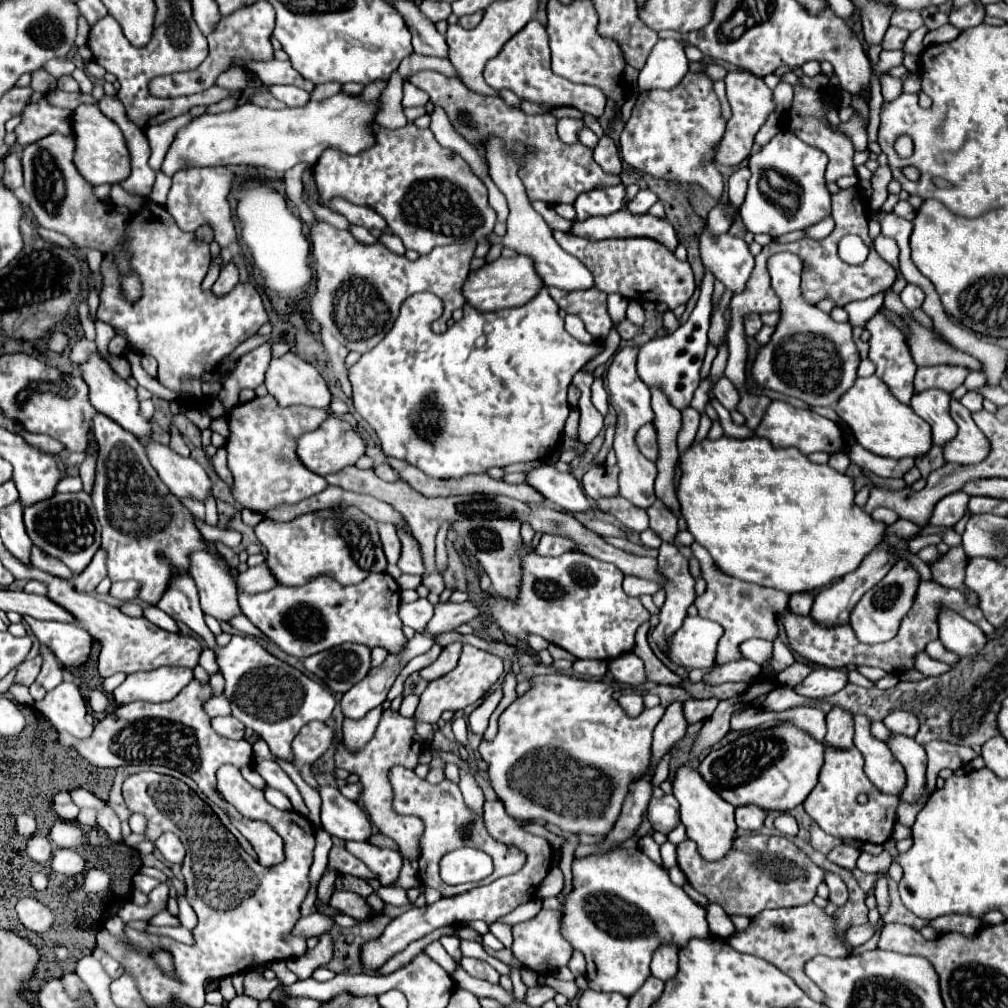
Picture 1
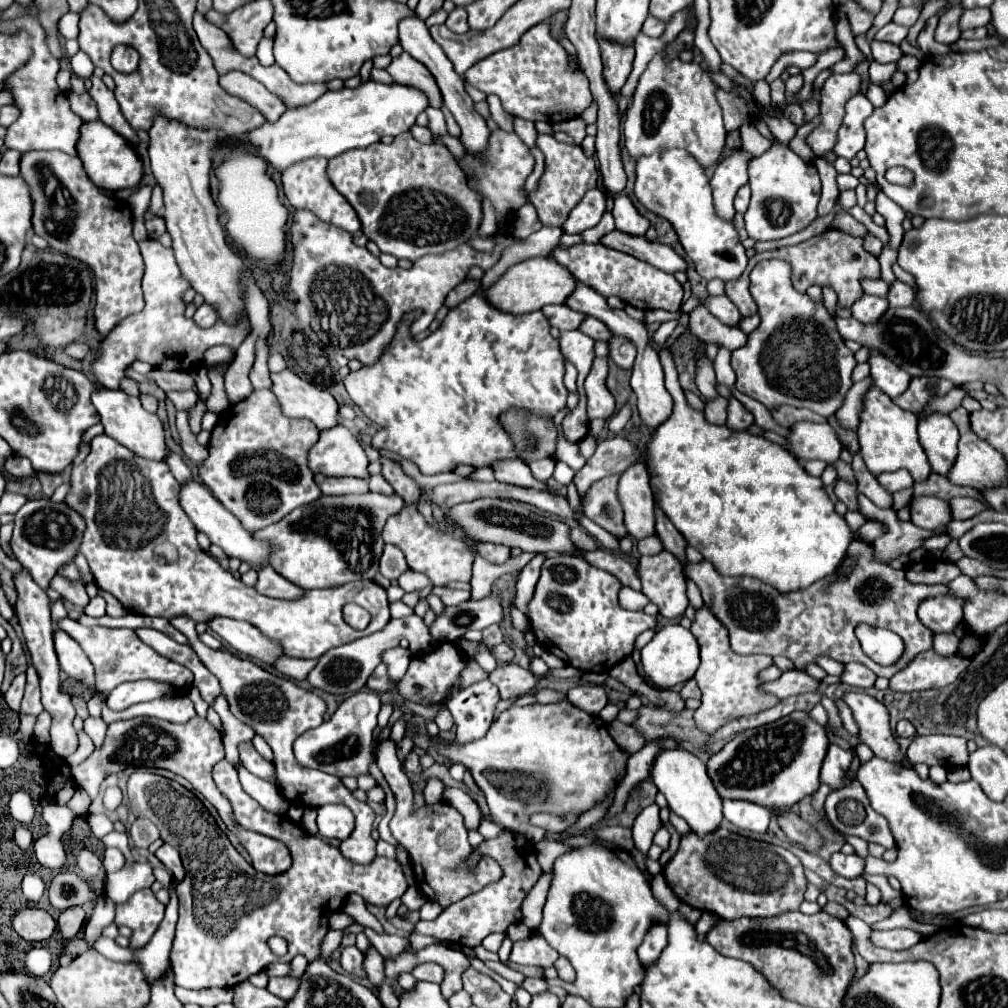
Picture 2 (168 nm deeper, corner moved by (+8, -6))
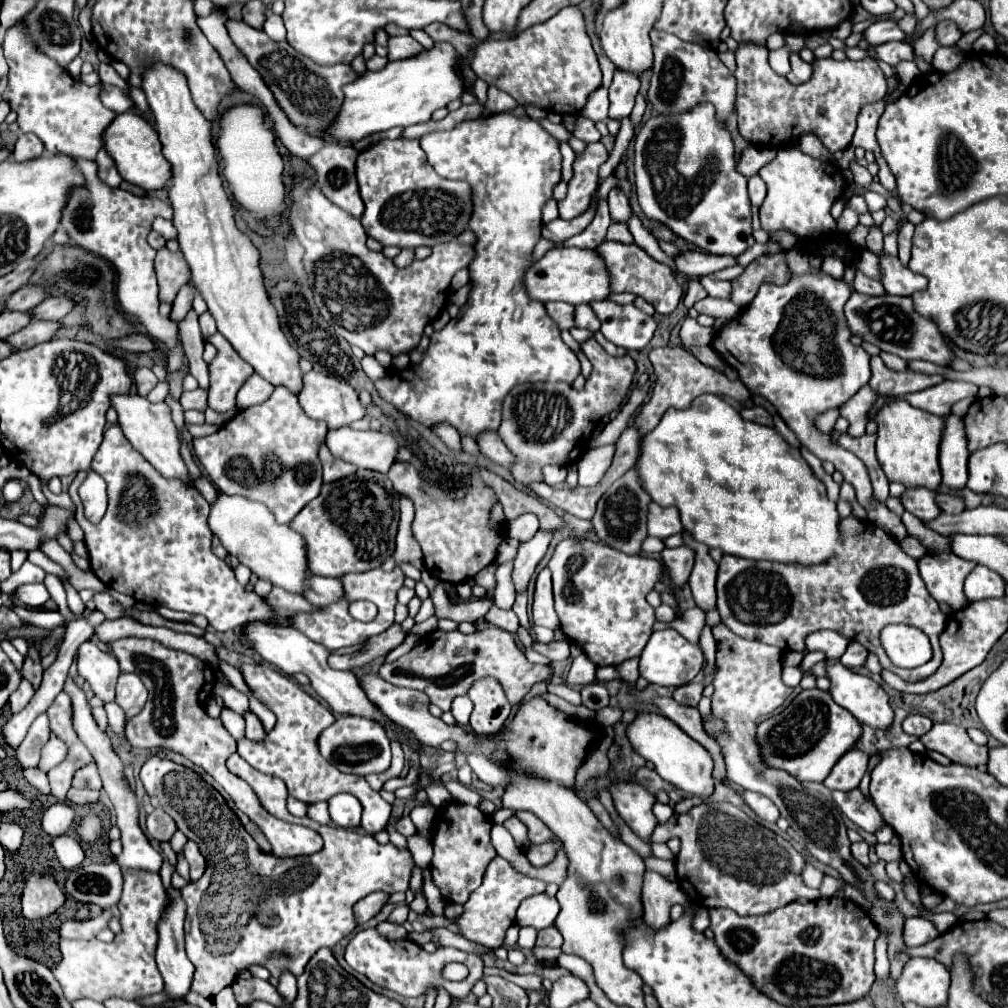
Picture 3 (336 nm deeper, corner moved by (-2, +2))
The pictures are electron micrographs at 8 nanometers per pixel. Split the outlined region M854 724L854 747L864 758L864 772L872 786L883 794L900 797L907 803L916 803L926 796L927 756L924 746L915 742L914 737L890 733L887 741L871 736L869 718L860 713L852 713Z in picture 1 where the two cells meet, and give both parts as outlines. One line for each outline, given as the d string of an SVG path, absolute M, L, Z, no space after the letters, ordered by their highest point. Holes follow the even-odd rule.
M852 713L854 724L854 747L864 758L864 772L872 786L883 794L900 797L906 785L906 775L896 760L889 745L882 739L871 736L869 718Z
M890 733L886 741L889 750L903 766L906 775L906 785L900 799L907 803L916 803L926 796L926 765L927 756L924 746L915 742L914 737Z

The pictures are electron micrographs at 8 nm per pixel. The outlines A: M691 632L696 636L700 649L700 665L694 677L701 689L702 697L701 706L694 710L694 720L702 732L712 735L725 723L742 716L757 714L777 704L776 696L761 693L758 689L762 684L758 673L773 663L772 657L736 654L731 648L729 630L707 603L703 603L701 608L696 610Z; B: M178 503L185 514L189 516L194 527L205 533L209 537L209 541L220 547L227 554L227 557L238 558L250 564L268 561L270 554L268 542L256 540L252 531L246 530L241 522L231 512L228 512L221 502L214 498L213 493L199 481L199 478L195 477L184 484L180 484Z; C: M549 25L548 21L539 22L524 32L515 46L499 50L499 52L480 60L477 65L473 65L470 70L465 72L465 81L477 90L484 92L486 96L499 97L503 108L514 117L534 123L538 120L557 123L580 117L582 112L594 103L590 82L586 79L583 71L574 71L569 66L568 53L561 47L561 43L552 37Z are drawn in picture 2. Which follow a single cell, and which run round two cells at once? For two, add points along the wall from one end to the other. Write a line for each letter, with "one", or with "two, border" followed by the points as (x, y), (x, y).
A: one
B: one
C: one

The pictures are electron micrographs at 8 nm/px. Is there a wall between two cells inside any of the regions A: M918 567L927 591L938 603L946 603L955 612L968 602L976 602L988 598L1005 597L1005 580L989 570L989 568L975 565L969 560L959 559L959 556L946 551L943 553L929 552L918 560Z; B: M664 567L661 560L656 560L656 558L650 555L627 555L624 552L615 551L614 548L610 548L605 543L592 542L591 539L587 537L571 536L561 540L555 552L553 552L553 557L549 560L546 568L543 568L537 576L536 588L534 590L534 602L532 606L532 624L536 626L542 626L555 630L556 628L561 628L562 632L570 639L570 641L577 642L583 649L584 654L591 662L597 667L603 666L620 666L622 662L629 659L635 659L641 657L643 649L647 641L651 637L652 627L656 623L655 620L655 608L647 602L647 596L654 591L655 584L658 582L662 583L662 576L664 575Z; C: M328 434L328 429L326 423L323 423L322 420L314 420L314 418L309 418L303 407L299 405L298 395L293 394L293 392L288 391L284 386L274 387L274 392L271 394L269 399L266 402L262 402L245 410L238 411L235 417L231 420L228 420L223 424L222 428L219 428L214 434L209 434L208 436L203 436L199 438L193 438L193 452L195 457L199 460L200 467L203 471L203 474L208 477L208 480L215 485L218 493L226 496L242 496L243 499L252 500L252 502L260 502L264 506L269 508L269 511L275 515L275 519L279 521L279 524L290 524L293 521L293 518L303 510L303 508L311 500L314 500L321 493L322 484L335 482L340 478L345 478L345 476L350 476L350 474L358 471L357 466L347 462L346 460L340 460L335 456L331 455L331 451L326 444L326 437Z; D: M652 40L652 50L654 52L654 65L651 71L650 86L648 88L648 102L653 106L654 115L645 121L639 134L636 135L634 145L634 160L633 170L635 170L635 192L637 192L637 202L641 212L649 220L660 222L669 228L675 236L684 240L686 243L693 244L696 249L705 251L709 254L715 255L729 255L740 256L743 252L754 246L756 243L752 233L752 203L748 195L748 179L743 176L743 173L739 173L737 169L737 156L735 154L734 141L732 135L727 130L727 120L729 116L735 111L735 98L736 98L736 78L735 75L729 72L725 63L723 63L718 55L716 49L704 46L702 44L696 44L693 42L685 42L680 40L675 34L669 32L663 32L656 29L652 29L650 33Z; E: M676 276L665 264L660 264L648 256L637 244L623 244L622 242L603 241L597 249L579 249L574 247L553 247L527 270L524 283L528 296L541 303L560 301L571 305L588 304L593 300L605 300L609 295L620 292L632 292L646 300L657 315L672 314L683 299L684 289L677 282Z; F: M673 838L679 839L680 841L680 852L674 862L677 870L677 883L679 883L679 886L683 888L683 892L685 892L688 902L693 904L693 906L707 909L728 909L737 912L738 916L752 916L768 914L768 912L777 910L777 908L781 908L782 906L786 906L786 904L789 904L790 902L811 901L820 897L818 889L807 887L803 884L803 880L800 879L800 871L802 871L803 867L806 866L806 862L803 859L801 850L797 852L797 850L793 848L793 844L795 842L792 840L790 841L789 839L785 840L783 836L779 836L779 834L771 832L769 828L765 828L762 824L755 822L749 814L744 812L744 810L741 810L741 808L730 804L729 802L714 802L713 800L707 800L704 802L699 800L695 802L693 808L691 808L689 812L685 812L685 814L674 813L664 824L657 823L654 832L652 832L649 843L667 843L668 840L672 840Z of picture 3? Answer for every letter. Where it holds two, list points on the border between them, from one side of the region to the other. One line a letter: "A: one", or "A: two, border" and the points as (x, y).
A: two, border (975, 565), (966, 575), (962, 588), (962, 592), (968, 601)
B: two, border (546, 567), (550, 572), (553, 606), (560, 627)
C: two, border (324, 441), (318, 446), (317, 451), (318, 460), (321, 465), (321, 479), (324, 482)
D: two, border (654, 114), (680, 112), (697, 103), (708, 102), (714, 108), (715, 115), (724, 123)
E: two, border (597, 249), (596, 251), (602, 258), (609, 274), (612, 291)
F: one

